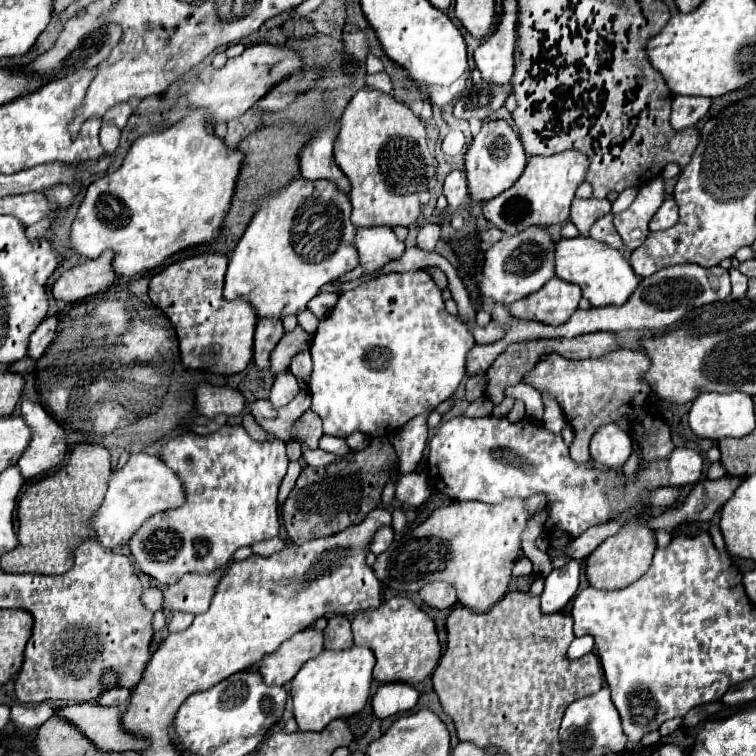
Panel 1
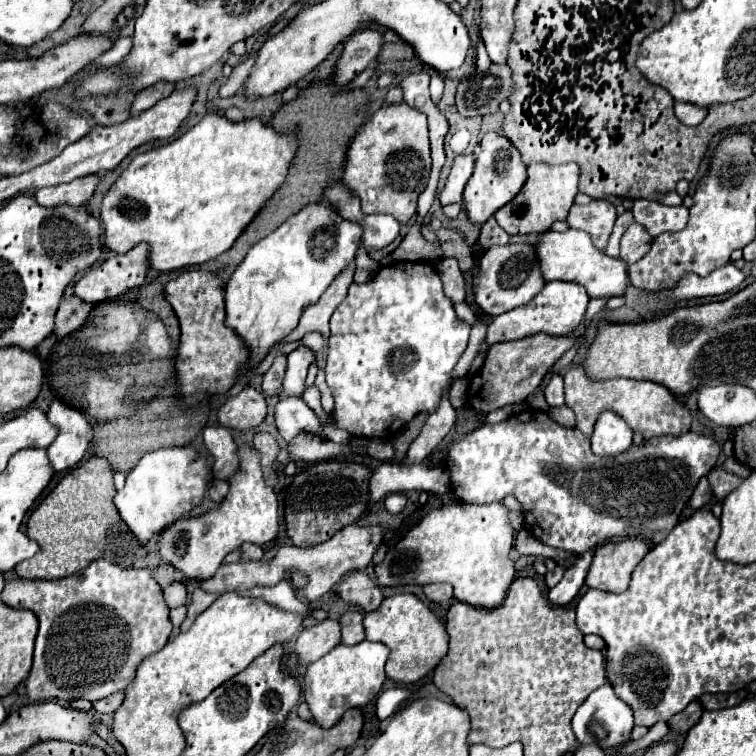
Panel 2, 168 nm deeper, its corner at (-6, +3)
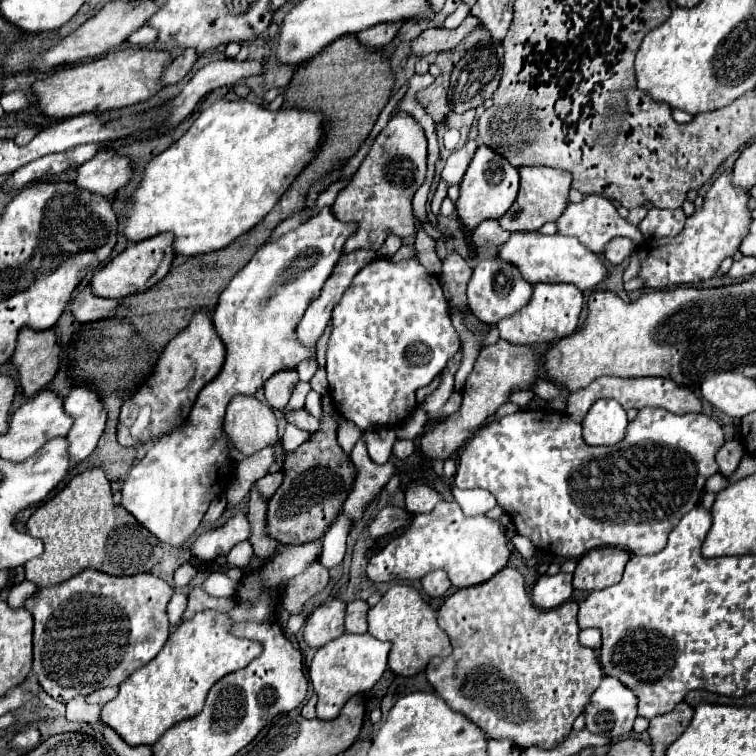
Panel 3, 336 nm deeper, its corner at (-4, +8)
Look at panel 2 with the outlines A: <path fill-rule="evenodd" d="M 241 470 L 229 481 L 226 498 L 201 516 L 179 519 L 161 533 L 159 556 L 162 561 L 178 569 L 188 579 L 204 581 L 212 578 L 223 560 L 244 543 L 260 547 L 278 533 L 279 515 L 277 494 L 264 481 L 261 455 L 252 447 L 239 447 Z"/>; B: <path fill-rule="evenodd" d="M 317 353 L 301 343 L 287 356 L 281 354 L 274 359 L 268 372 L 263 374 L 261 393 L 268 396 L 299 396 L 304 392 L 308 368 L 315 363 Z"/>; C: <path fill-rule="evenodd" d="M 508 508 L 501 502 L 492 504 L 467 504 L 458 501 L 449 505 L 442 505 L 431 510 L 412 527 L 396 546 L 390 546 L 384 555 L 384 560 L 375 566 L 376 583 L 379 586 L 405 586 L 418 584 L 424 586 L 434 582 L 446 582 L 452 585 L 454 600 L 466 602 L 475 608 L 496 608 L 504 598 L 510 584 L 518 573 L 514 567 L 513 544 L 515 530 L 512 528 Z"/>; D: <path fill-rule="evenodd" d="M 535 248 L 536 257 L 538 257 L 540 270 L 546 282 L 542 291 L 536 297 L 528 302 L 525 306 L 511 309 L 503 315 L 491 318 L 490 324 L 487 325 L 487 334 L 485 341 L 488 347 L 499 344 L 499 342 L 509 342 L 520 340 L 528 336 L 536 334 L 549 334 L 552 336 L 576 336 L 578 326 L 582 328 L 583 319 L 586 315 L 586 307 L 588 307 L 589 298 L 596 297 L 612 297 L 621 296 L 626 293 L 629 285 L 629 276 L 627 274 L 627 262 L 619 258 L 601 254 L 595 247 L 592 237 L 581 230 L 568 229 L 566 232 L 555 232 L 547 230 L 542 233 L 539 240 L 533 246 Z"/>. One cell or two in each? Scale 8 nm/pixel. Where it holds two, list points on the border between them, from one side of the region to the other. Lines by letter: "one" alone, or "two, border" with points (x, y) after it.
A: one
B: two, border (287, 356), (281, 389), (284, 395)
C: one
D: two, border (546, 282), (562, 280), (579, 283), (589, 297)

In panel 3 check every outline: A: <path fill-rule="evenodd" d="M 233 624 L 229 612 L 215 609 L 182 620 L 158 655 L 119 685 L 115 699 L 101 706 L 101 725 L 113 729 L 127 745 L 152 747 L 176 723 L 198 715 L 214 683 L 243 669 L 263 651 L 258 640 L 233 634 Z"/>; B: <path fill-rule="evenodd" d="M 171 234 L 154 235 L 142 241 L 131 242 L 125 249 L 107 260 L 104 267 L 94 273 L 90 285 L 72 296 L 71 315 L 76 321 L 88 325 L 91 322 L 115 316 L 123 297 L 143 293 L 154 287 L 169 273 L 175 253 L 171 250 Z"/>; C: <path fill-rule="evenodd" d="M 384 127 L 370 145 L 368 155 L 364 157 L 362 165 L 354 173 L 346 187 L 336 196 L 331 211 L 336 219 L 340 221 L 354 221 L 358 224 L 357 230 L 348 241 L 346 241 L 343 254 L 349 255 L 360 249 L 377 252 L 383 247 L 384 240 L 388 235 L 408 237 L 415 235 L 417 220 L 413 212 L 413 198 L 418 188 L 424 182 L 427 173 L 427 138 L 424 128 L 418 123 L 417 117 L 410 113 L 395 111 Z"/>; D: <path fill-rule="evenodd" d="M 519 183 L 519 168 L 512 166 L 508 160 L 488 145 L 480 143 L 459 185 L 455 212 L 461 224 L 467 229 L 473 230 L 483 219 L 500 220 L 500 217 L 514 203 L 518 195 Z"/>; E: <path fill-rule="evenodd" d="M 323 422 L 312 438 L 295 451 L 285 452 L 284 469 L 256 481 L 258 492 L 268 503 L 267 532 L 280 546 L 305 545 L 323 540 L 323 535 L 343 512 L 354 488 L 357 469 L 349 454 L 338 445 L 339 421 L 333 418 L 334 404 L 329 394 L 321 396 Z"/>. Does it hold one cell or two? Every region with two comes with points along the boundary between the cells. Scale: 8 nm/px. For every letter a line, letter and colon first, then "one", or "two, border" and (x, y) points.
A: one
B: two, border (89, 286), (95, 294), (119, 301)
C: one
D: one
E: two, border (281, 470), (283, 479), (267, 501)

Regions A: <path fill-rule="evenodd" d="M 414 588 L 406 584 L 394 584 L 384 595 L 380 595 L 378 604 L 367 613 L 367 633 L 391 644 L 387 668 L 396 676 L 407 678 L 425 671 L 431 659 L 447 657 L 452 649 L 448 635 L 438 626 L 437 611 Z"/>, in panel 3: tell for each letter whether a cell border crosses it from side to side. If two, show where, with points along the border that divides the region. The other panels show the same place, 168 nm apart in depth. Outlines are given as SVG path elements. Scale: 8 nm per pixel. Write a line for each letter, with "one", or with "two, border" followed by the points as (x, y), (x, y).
A: one

